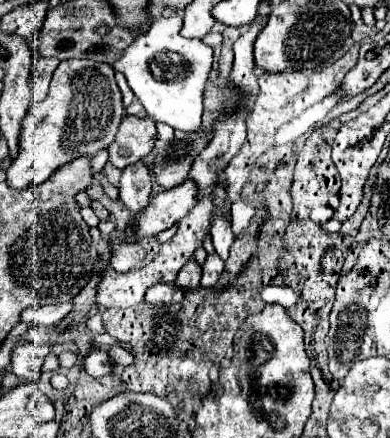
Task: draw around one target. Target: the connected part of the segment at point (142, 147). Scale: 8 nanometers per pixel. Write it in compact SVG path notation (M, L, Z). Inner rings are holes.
M125 116L121 120L121 126L117 130L113 144L107 148L109 162L119 170L123 170L129 164L135 164L137 160L141 160L153 150L155 134L157 134L157 128L153 120Z

